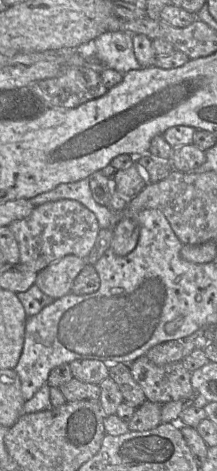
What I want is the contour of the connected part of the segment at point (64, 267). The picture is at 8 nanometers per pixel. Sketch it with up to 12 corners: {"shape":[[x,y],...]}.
{"shape":[[66,255],[38,272],[35,284],[59,299],[71,292],[86,259]]}

